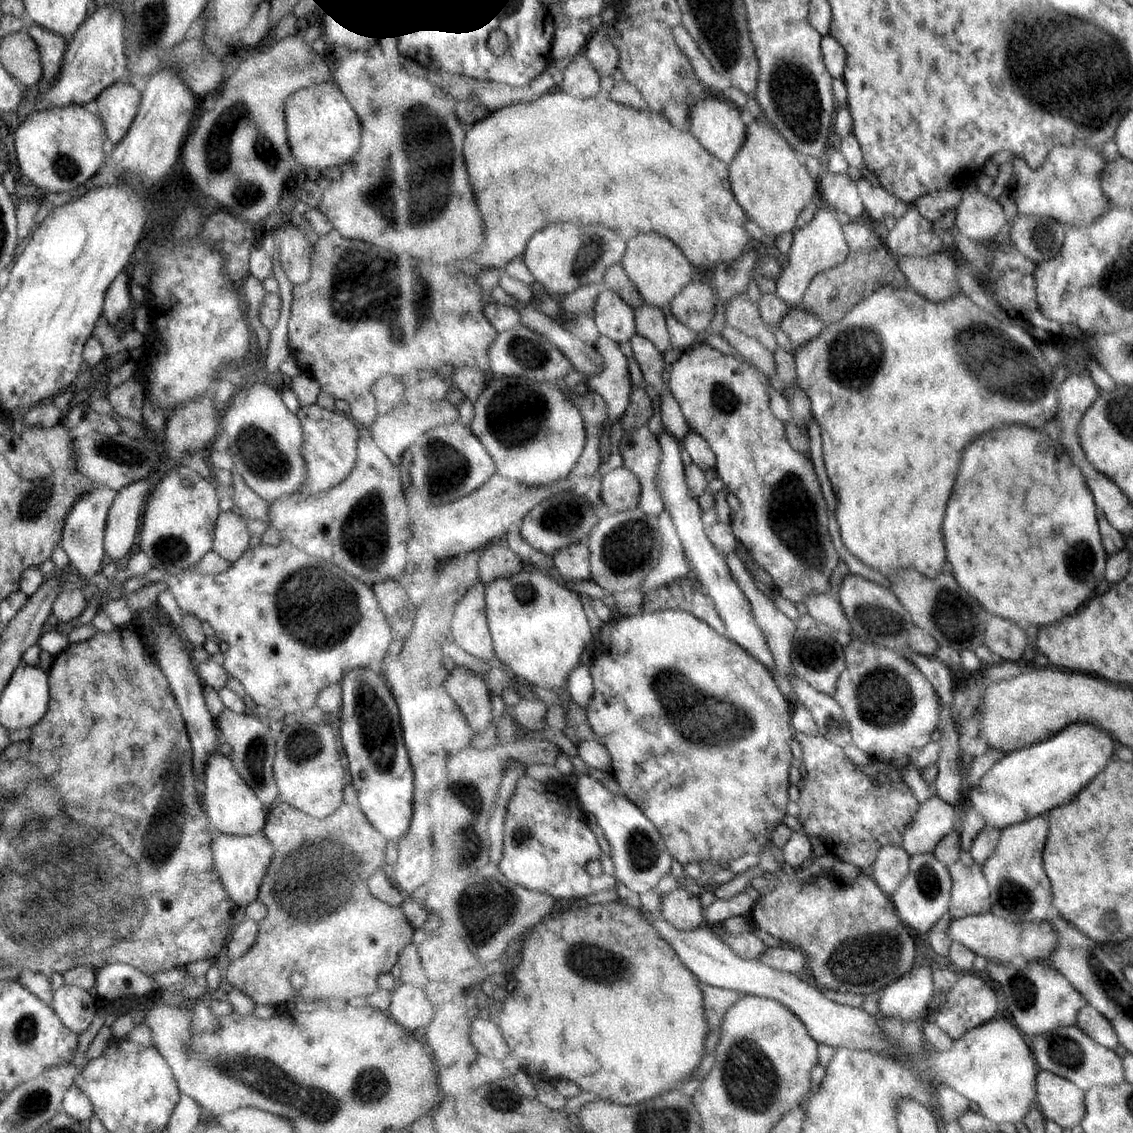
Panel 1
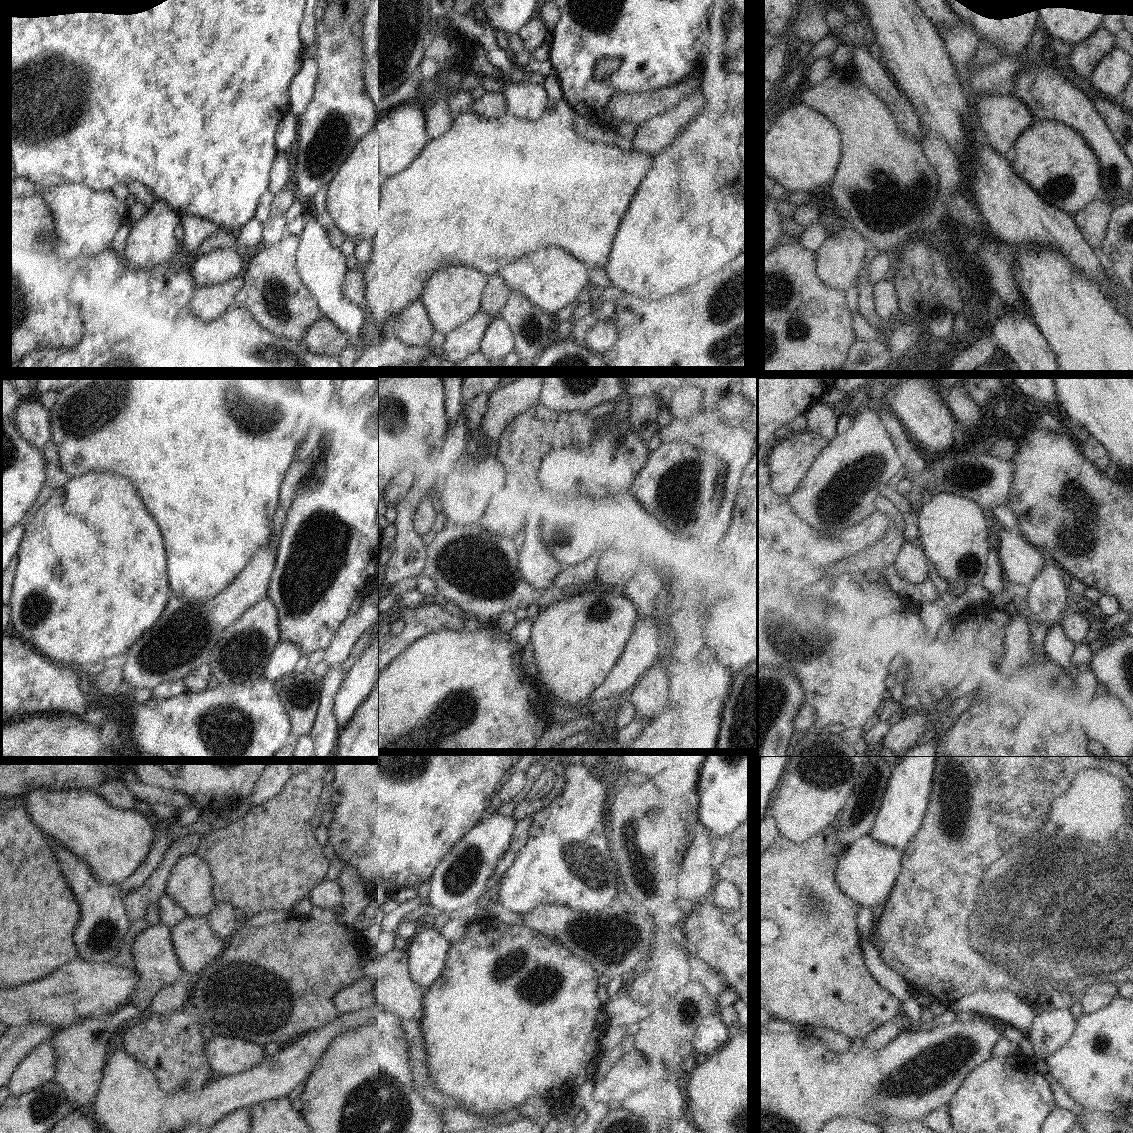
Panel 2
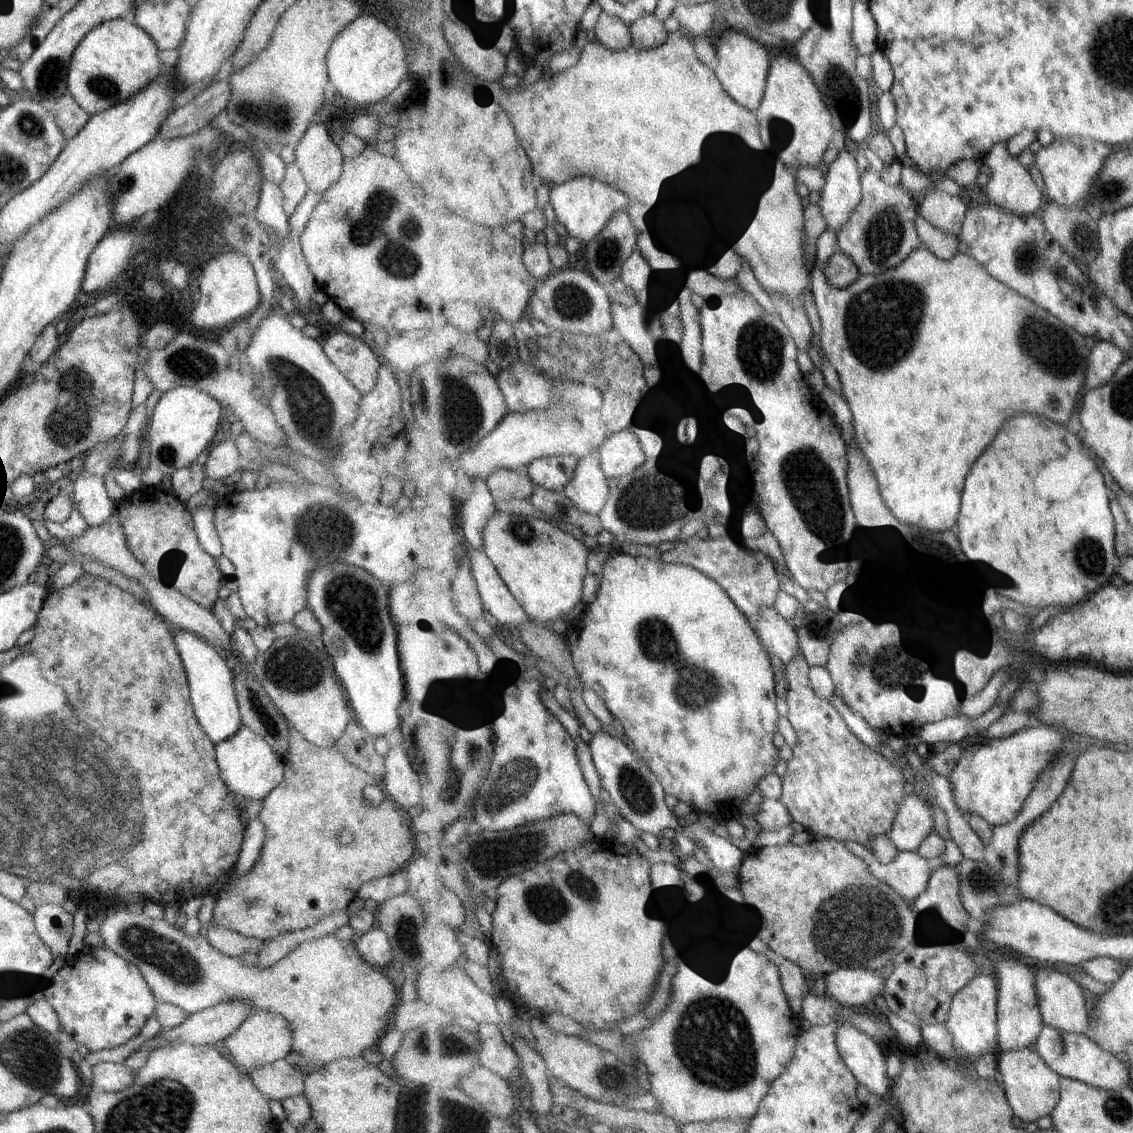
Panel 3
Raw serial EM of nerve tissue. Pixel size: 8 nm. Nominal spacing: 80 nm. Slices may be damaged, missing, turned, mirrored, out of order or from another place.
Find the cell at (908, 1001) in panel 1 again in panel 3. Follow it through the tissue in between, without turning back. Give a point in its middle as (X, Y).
(853, 988)

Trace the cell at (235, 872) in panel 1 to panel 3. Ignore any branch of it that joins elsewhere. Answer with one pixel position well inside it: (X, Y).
(248, 766)

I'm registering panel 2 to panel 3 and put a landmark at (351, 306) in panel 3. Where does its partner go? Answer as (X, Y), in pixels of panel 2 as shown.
(796, 404)

